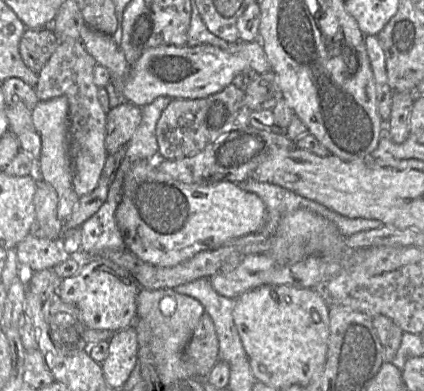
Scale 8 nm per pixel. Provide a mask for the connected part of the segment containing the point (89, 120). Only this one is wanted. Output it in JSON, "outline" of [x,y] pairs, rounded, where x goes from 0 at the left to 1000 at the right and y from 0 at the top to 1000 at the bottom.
{"outline":[[[149,102],[90,187],[83,220],[92,258],[137,246],[160,253],[163,286],[163,391],[170,409],[170,478],[191,504],[231,473],[243,422],[252,402],[248,379],[250,294],[231,256],[231,223],[219,207],[226,153],[205,133],[193,105]]]}

